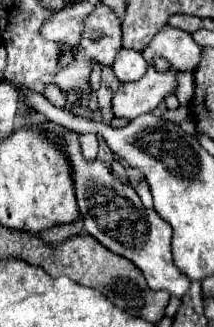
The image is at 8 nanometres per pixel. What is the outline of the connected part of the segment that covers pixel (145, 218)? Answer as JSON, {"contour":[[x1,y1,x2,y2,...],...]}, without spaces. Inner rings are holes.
{"contour":[[68,137,64,141,64,149,74,169,76,199,80,215,84,217,86,233,96,237,106,249,132,261,144,273,150,289,168,291,172,297,184,297,184,293,190,289,190,279,174,265,170,251,172,227,158,217,154,209,146,209,134,189,118,181,106,163,86,163,80,153,78,137]]}

